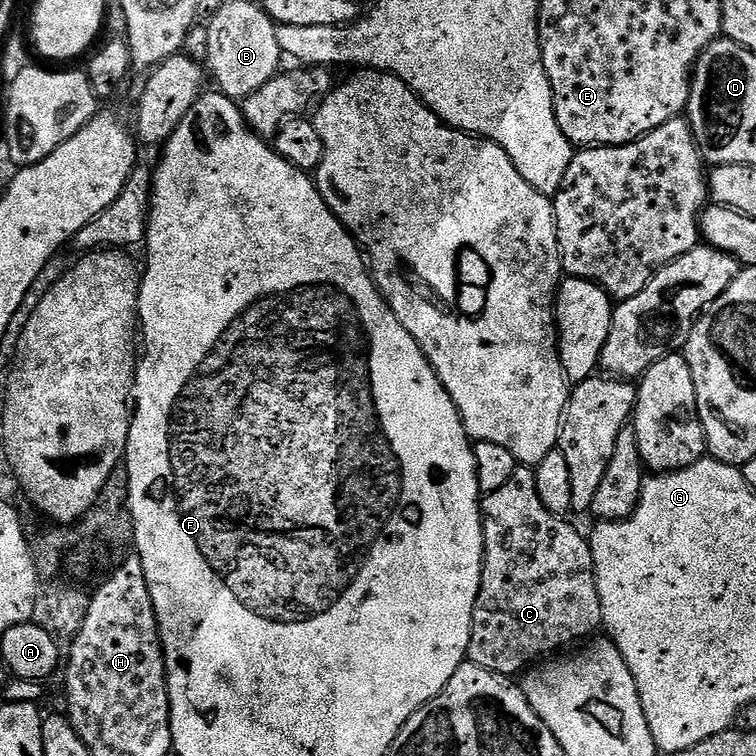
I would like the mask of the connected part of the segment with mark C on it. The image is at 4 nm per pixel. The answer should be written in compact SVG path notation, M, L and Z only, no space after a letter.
M517 466L502 487L487 493L482 500L482 519L484 573L472 615L467 659L482 666L482 670L516 678L533 662L567 649L564 648L567 644L595 637L596 627L599 629L604 623L604 615L598 598L592 545L585 533L583 536L574 525L567 524L565 517L550 514L550 510L542 506L535 467Z

